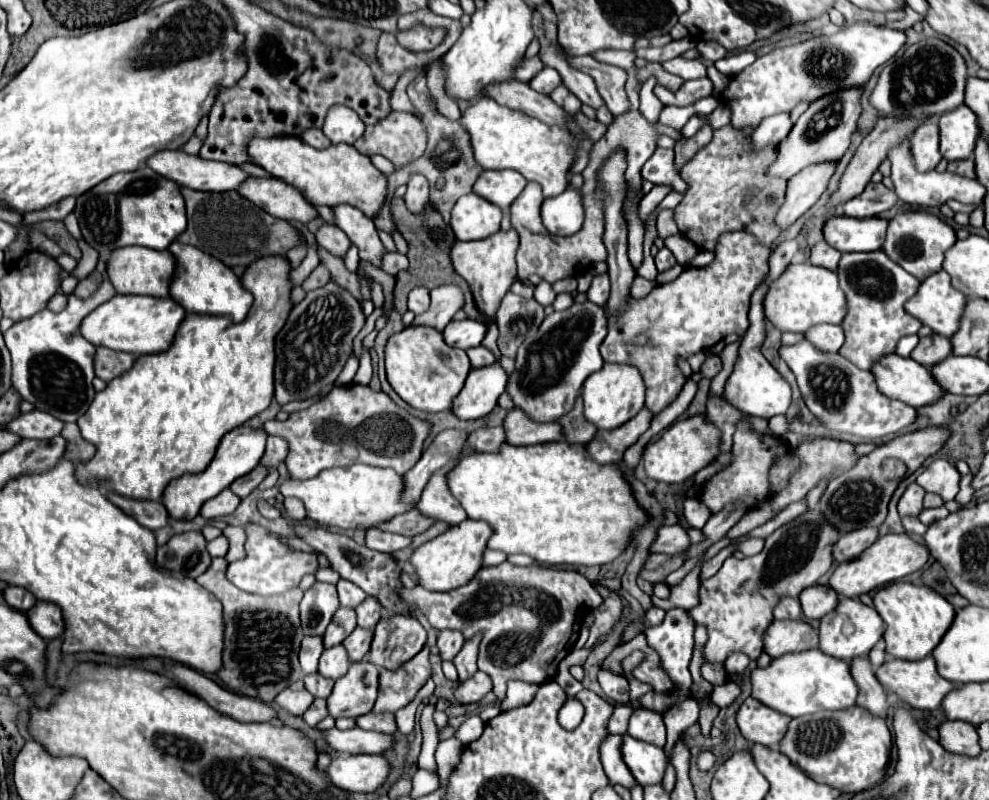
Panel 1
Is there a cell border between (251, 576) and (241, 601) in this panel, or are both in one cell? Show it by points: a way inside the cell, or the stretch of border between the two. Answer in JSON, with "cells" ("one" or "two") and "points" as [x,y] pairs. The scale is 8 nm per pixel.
{"cells":"two","points":[[229,563],[226,574],[227,579],[234,586],[240,588],[240,590],[244,590],[244,592],[263,597],[274,597],[287,594],[288,591]]}

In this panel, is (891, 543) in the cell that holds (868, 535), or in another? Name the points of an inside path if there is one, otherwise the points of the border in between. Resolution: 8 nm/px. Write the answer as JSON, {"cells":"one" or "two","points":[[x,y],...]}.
{"cells":"two","points":[[834,567],[838,567],[842,562],[859,558],[860,554],[872,546],[879,537]]}

